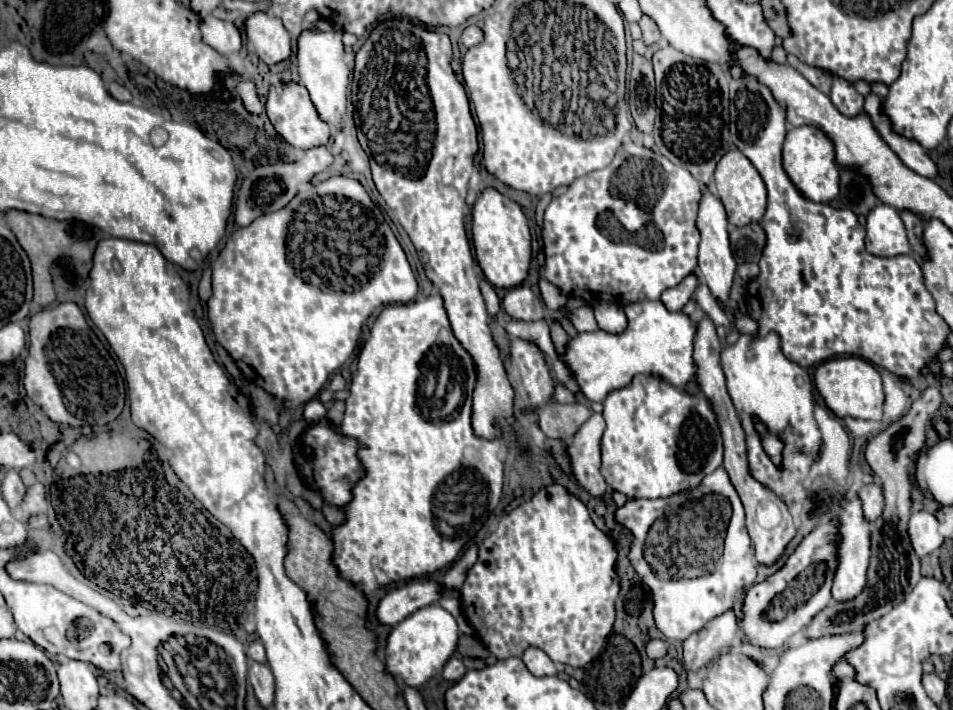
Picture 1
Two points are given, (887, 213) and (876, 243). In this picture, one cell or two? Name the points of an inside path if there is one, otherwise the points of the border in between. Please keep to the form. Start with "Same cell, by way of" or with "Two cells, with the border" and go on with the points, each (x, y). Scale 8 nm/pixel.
Same cell, by way of (875, 224)

